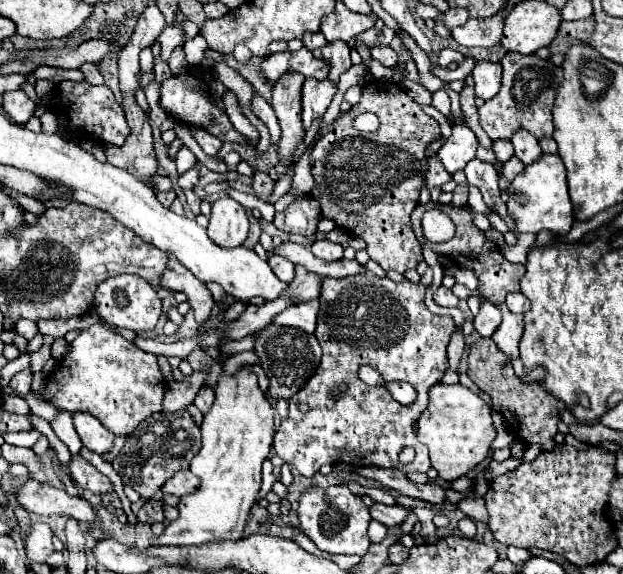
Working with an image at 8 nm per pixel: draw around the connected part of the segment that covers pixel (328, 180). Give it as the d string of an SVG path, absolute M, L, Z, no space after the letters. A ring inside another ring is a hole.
M371 79L363 87L359 103L351 107L351 111L343 113L333 125L325 127L321 139L311 149L311 167L313 177L317 181L315 189L311 191L311 197L321 203L323 217L333 219L337 227L345 229L347 233L361 237L367 243L369 257L377 261L385 271L395 269L399 273L405 273L407 269L415 269L417 263L423 259L421 245L413 235L409 217L411 211L417 207L419 191L425 183L427 145L439 137L439 123L427 113L423 113L415 99L411 99L407 91L401 89L401 85ZM365 112L375 113L379 117L379 129L375 133L361 133L353 127L353 119Z

